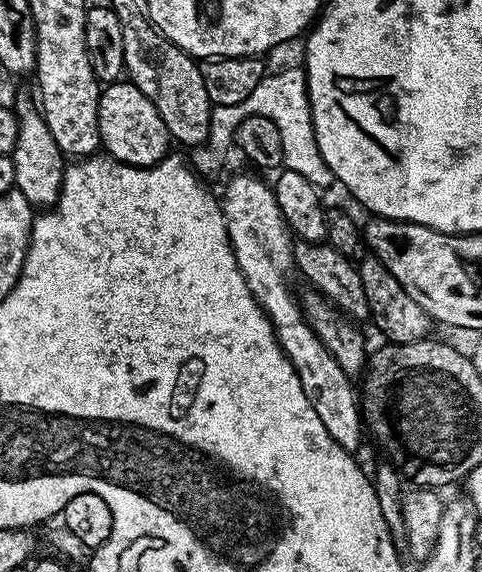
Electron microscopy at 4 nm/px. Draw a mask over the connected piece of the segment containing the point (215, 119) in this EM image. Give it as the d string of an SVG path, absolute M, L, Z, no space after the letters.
M298 65L278 73L267 74L253 93L238 105L213 107L208 142L191 152L191 166L205 178L214 176L224 163L228 145L230 147L235 142L238 125L246 117L254 115L269 117L270 121L278 126L283 143L283 166L287 170L301 173L302 177L306 177L317 189L325 189L324 187L335 184L335 175L318 149L313 129L312 107L309 105L307 75Z

